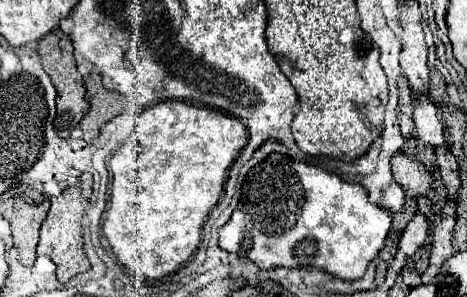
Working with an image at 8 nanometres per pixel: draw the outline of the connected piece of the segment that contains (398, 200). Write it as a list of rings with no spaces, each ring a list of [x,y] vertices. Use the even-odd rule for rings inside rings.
[[[394,181],[394,183],[390,183],[390,185],[384,189],[382,199],[380,199],[380,205],[382,205],[384,209],[396,213],[396,211],[402,209],[402,205],[404,205],[404,197],[406,197],[406,195],[402,193],[402,185],[398,185],[398,183]]]

